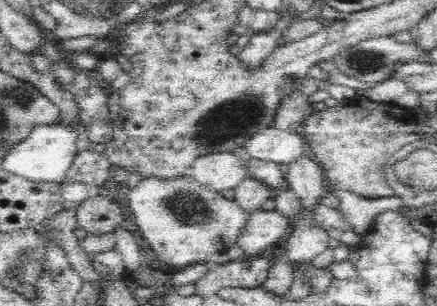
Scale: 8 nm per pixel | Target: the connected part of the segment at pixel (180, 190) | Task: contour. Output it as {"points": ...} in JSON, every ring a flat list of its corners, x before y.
{"points":[[190,174,176,180,143,179,130,189,127,199,132,216,130,223,142,232,157,260,182,268,197,262,207,263,208,257,214,252,225,251,236,244,250,214,236,199,226,198,221,193,198,184]]}

